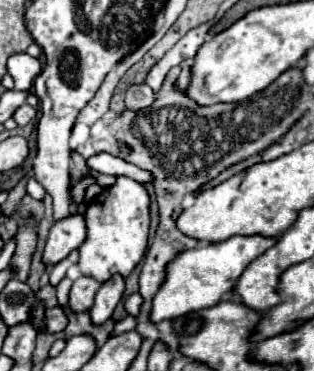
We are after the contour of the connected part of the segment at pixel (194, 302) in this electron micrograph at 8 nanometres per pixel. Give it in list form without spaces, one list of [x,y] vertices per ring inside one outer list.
[[[232,236],[218,244],[204,244],[192,250],[180,252],[170,266],[166,266],[166,278],[162,286],[158,288],[158,294],[152,300],[150,320],[154,324],[162,320],[174,320],[188,312],[198,312],[202,308],[210,308],[220,302],[222,294],[230,292],[234,288],[234,282],[238,280],[238,274],[254,260],[262,250],[268,250],[274,244],[274,238],[264,236]]]

